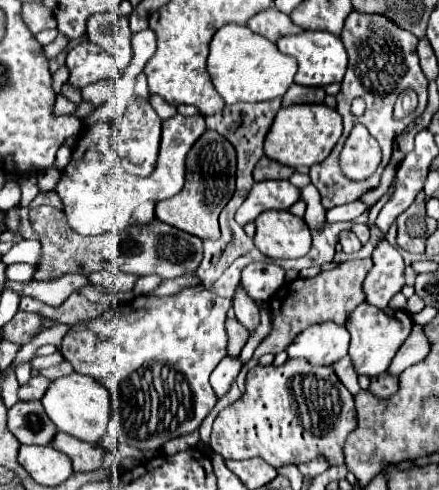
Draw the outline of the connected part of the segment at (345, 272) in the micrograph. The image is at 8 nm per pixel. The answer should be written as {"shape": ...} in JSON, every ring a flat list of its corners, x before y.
{"shape":[[354,259,354,261,344,261,332,271,320,271,312,279,294,279,292,283,284,283,276,295,268,301,270,313,272,313,272,331,270,335,256,347,254,357,260,359,264,353,280,353,284,347,288,347,298,333,302,333,306,327,324,323,324,321,334,321,338,325,344,325,348,315,364,303,366,295,362,291,362,281,372,269,372,259]]}

